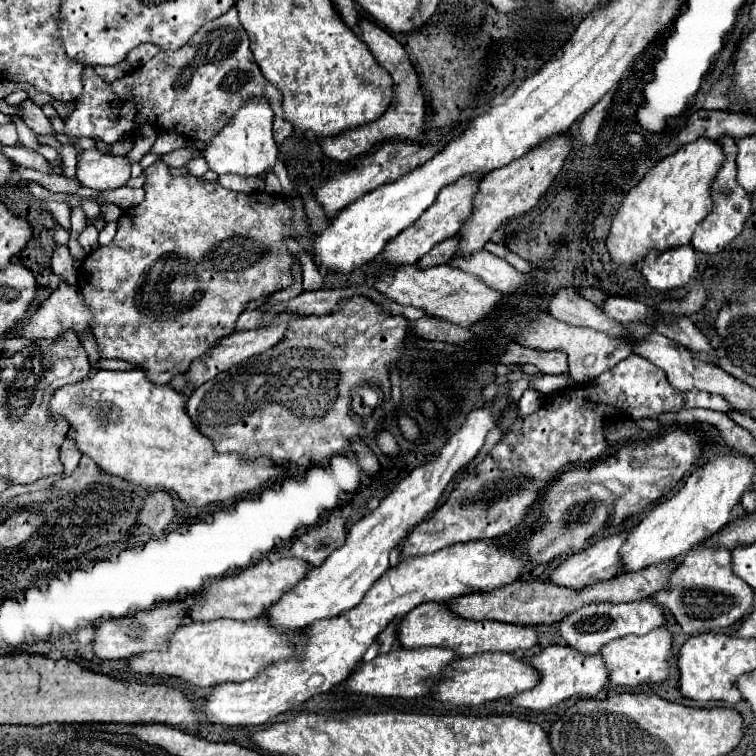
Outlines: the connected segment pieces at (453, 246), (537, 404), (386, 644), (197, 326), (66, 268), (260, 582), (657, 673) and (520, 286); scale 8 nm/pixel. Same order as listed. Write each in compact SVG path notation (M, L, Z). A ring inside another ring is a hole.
M454 236L454 238L448 238L444 242L436 244L426 256L422 256L422 260L418 260L418 266L420 268L432 268L432 266L448 264L458 250L458 242L460 242L460 236Z
M528 389L518 401L518 411L521 415L528 415L537 411L545 402L544 396L539 392Z
M394 620L380 636L378 636L378 644L380 644L380 652L378 654L386 654L388 650L392 650L394 646L394 636L396 636L396 626L400 620Z
M154 162L152 166L146 168L144 190L146 190L144 202L134 208L128 208L120 216L118 232L114 240L106 246L98 246L92 254L88 254L82 260L80 270L78 270L78 286L84 296L84 304L88 304L88 308L92 310L92 332L98 344L100 358L116 358L116 360L130 362L132 366L142 368L148 380L154 380L156 384L168 384L176 374L186 372L194 358L204 356L210 348L216 346L220 338L236 330L236 320L246 310L248 302L260 300L272 292L288 288L294 282L290 268L298 258L286 248L286 236L284 236L284 232L288 234L292 232L292 208L280 196L274 196L274 194L266 194L266 192L244 194L244 192L222 188L218 182L200 182L194 176L172 176L164 162Z
M64 244L56 246L56 250L52 254L52 270L54 270L54 274L62 276L68 286L76 286L76 266L68 252L68 246L64 246Z
M262 558L258 564L238 572L236 576L214 580L210 586L202 588L200 594L184 600L188 606L188 618L192 622L210 622L218 618L232 618L232 620L252 620L258 618L264 608L274 604L278 598L282 598L292 586L296 586L306 574L310 572L308 564L298 558Z
M654 628L644 636L624 636L604 644L600 648L600 656L608 668L610 684L614 686L630 686L636 688L640 684L660 684L672 676L670 670L670 650L672 650L672 634L666 628Z
M478 250L470 256L454 258L450 266L468 272L480 280L484 280L490 288L502 292L502 294L526 294L530 292L530 286L526 282L526 276L512 268L506 260L496 258L494 254L486 250Z

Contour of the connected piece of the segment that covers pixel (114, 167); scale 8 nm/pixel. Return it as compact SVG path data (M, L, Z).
M84 150L76 166L76 176L82 186L94 190L122 188L130 178L130 158L106 156L100 150Z

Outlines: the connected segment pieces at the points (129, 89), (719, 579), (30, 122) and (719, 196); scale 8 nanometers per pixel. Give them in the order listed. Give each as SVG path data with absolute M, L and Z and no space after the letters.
M236 8L228 10L226 14L222 14L220 18L212 20L212 22L204 24L190 38L190 42L186 46L182 46L180 50L158 52L152 60L148 60L146 64L142 64L140 68L136 68L134 72L126 74L124 78L120 78L112 84L106 84L106 80L102 80L92 68L86 68L82 72L82 80L84 80L84 92L74 100L74 110L64 120L64 134L72 136L72 138L86 136L86 138L98 138L106 144L114 144L126 132L134 132L144 124L150 124L150 126L156 126L166 132L180 132L190 140L208 142L220 128L224 128L228 124L228 120L234 116L236 108L240 108L248 98L252 98L256 94L260 94L260 96L266 94L272 100L272 110L276 114L276 118L274 118L276 144L282 144L294 132L294 126L282 114L280 90L264 78L264 74L260 72L258 64L252 58L250 42L248 42L248 36L246 36L242 24L238 22Z
M694 546L684 554L678 568L670 574L668 588L654 592L652 600L668 608L674 614L676 622L682 626L684 634L692 636L702 632L714 632L742 620L752 606L754 594L744 580L734 576L730 566L730 550Z
M26 100L26 102L18 104L18 108L22 110L20 118L26 122L26 126L30 130L34 130L36 134L46 134L46 136L54 134L54 128L52 128L50 120L44 116L44 112L38 104L34 104L32 100Z
M720 136L716 140L724 152L724 162L718 170L718 174L714 176L712 184L710 184L710 196L712 196L712 210L710 214L706 216L704 222L700 222L700 226L696 228L694 236L692 236L692 246L700 252L706 252L706 254L718 254L722 252L740 232L742 232L742 226L750 214L750 194L744 194L744 188L740 188L740 184L736 184L736 142L732 142L732 136Z

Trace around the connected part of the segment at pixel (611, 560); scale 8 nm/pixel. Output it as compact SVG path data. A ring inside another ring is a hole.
M626 532L600 538L590 548L566 558L556 570L550 572L550 582L572 590L584 590L584 586L610 580L620 572L620 546L626 540Z

